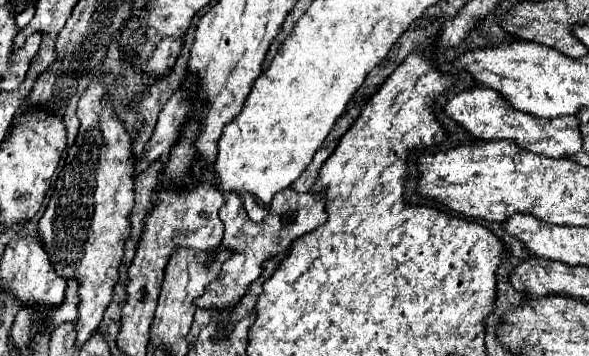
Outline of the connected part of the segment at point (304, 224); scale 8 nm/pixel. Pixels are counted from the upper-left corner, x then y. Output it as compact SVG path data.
M287 188L275 194L269 206L269 214L259 224L249 220L249 216L245 214L245 208L241 206L241 198L233 192L225 194L225 204L219 210L219 218L225 224L225 236L223 236L219 250L229 250L233 256L221 264L221 272L217 280L207 286L207 292L197 300L197 308L211 308L219 312L221 316L219 330L221 330L221 326L227 326L229 322L231 308L249 290L249 284L261 276L263 262L267 262L269 258L275 258L277 254L285 254L293 240L321 226L327 220L327 214L325 214L323 194L317 194L317 196L313 196L311 192L297 194L295 190Z

